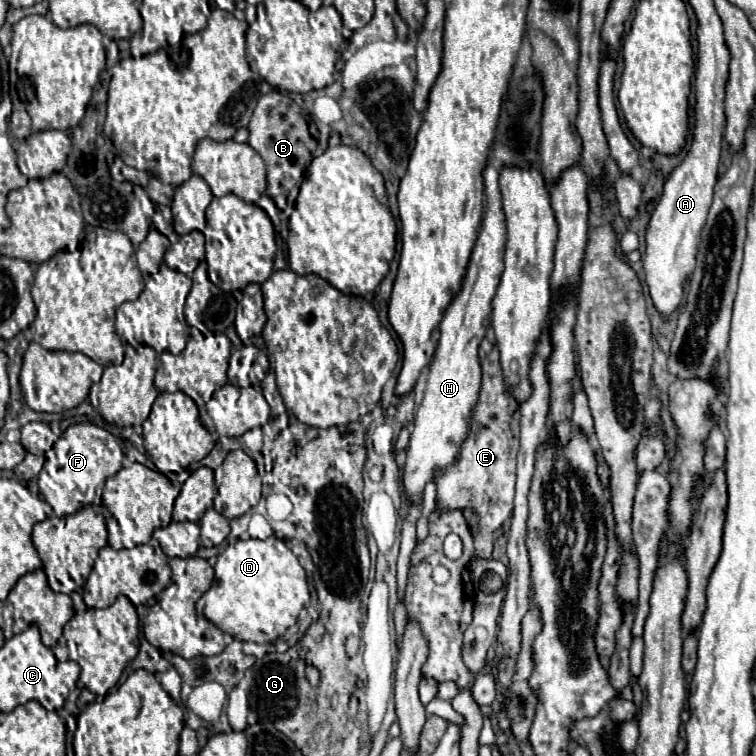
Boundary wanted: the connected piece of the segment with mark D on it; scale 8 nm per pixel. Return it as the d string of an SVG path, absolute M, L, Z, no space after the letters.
M270 536L266 540L238 540L220 552L214 566L214 582L196 602L196 610L232 638L264 644L294 626L308 600L304 568L284 540Z

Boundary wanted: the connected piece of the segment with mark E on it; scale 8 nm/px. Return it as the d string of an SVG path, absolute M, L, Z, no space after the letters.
M492 342L490 354L480 362L482 366L482 384L480 394L476 400L476 408L472 410L472 428L468 430L468 436L464 438L464 444L460 446L460 456L456 458L456 464L444 472L438 480L438 506L440 508L458 508L472 506L480 514L480 534L474 540L476 554L480 558L490 558L492 554L492 538L494 530L500 528L500 524L512 514L512 502L514 502L514 484L516 484L516 456L520 448L520 404L508 396L508 384L504 384L504 372L500 372L500 352L496 348L496 342Z

